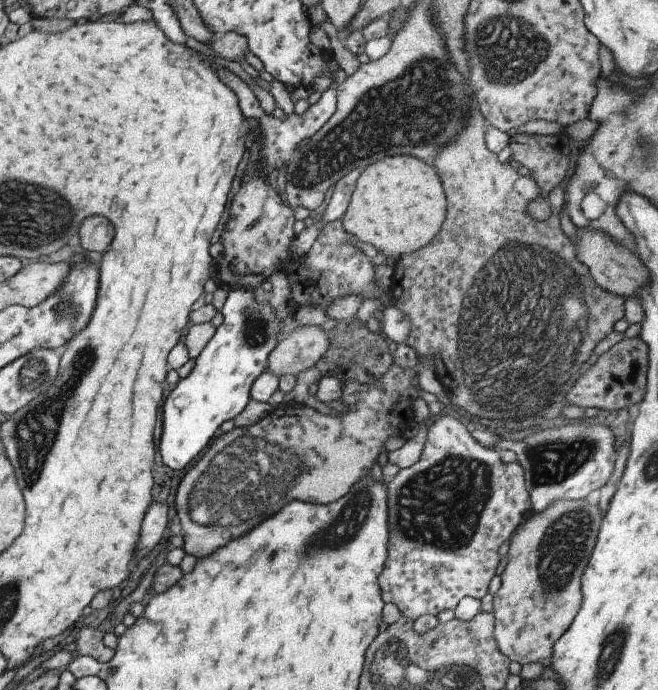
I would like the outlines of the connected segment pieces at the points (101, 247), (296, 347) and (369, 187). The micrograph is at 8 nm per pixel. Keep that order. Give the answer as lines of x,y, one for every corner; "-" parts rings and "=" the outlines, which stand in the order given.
102,216
86,218
78,232
80,232
82,248
89,253
104,252
114,238
112,222
108,218
102,218
=
318,325
298,326
272,350
267,359
267,372
279,378
307,371
326,353
329,336
=
400,154
371,163
362,170
341,222
348,235
374,246
378,253
386,257
398,259
427,246
441,232
446,216
447,201
437,171
417,157

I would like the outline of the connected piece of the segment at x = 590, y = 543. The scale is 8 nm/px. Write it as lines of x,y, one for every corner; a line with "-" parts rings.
554,500
542,512
530,512
523,518
520,526
510,536
509,562
502,577
502,586
494,595
493,614
495,622
495,638
498,649
518,664
538,663
540,660
552,658
555,642
566,632
578,614
578,606
582,600
580,576
586,568
586,562
596,544
596,536
603,517
599,506
588,504
582,500

